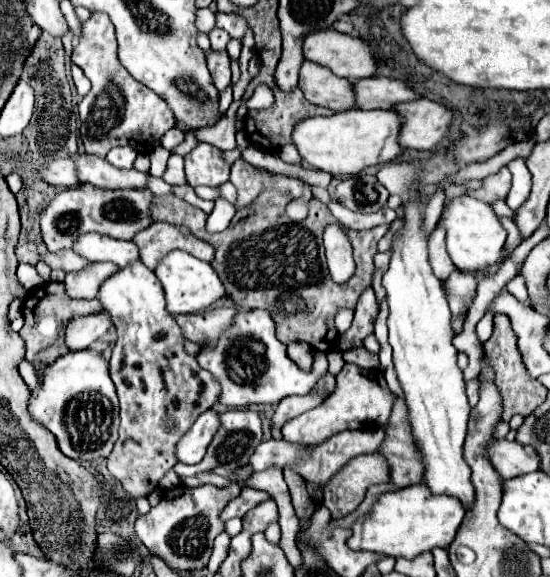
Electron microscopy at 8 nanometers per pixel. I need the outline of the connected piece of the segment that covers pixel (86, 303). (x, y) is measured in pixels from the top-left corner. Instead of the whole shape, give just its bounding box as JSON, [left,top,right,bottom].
[20,282,104,356]

